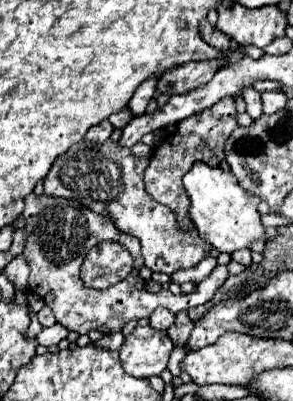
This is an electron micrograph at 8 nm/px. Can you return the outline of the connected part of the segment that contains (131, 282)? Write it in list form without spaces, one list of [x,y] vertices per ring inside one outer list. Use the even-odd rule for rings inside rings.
[[[34,192],[26,198],[26,208],[22,216],[26,220],[24,258],[26,258],[26,264],[30,266],[28,292],[38,294],[44,300],[44,304],[52,308],[58,324],[78,334],[88,334],[90,330],[100,330],[102,334],[120,332],[126,322],[148,318],[158,306],[170,308],[174,314],[188,310],[192,306],[200,306],[208,302],[214,296],[216,288],[228,278],[228,266],[218,264],[210,272],[210,276],[198,282],[196,290],[190,294],[174,295],[167,289],[162,289],[158,293],[146,292],[144,282],[138,276],[138,270],[144,266],[144,260],[140,256],[140,244],[134,236],[118,232],[118,228],[110,218],[80,206],[78,202],[72,202],[66,198],[52,198],[46,194],[36,196]],[[108,240],[126,246],[126,250],[134,258],[134,268],[128,274],[128,278],[124,278],[122,282],[106,290],[88,288],[80,278],[80,266],[86,254],[90,252],[90,248]]]

